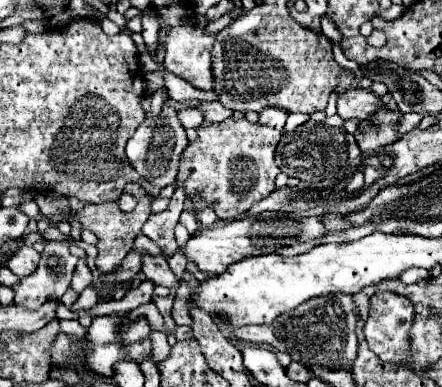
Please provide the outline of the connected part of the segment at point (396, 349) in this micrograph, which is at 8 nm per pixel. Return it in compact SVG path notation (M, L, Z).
M376 292L370 300L370 312L368 312L368 320L364 326L364 334L366 334L366 342L370 350L384 362L410 368L412 354L410 354L408 332L412 328L412 320L414 320L414 306L412 302L406 300L406 296L400 296L394 292Z

